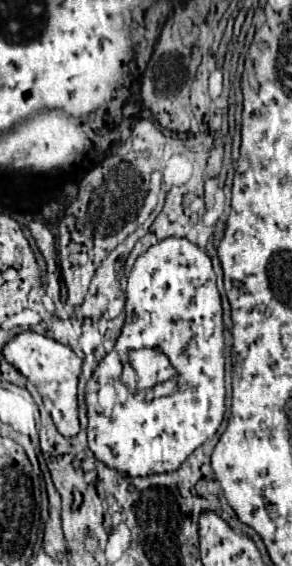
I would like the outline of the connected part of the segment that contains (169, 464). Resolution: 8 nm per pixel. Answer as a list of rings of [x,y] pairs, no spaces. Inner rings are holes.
[[[165,238],[137,258],[131,270],[125,294],[126,318],[121,336],[113,352],[109,352],[103,358],[103,362],[97,366],[97,370],[93,372],[91,380],[85,386],[87,390],[85,402],[87,402],[87,418],[89,418],[89,426],[87,426],[89,448],[97,460],[101,460],[105,466],[129,478],[173,472],[179,468],[179,464],[183,464],[183,460],[195,448],[203,446],[219,430],[225,414],[225,404],[223,404],[225,402],[224,324],[221,298],[215,286],[215,272],[209,256],[203,250],[199,250],[195,244],[191,244],[185,238]],[[139,348],[159,348],[171,360],[179,376],[177,384],[173,380],[175,392],[171,396],[145,402],[133,396],[129,390],[125,390],[127,386],[123,386],[121,382],[123,362],[119,352],[139,350]],[[103,384],[115,384],[119,398],[113,408],[109,404],[103,404],[103,406],[99,404],[99,388]]]

